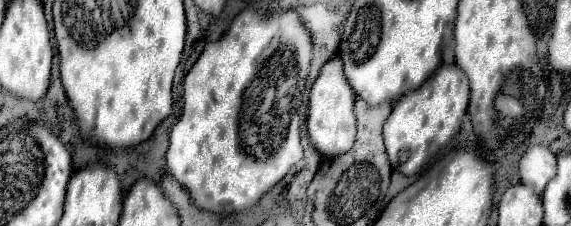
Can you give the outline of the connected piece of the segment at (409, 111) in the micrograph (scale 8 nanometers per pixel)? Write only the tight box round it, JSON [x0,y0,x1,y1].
[384,64,468,176]

